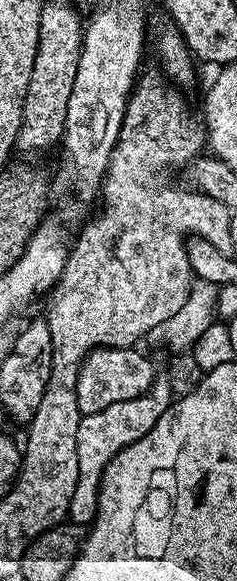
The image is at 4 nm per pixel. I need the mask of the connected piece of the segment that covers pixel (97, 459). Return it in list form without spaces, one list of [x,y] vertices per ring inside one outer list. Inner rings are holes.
[[[157,381],[141,397],[133,397],[133,401],[117,401],[109,405],[109,409],[101,409],[101,413],[82,416],[77,429],[77,489],[73,489],[73,501],[69,501],[67,519],[80,525],[90,525],[95,522],[95,515],[99,512],[99,484],[103,482],[103,471],[113,461],[113,457],[119,451],[124,451],[133,441],[145,437],[153,425],[165,413],[165,409],[173,402],[171,386],[166,381]]]

